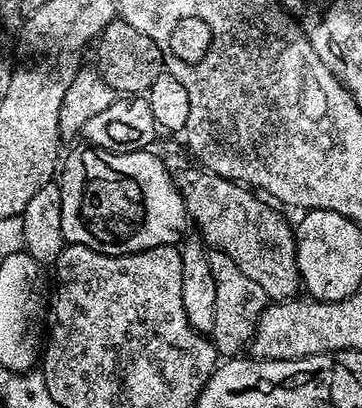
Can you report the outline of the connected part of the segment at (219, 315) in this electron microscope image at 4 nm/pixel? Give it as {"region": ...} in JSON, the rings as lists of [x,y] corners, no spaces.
{"region":[[[209,252],[211,274],[215,274],[215,326],[211,333],[213,345],[217,348],[217,355],[221,358],[233,358],[250,347],[253,335],[257,330],[257,323],[265,313],[270,303],[269,295],[259,286],[259,282],[251,282],[231,258],[222,252]]]}

